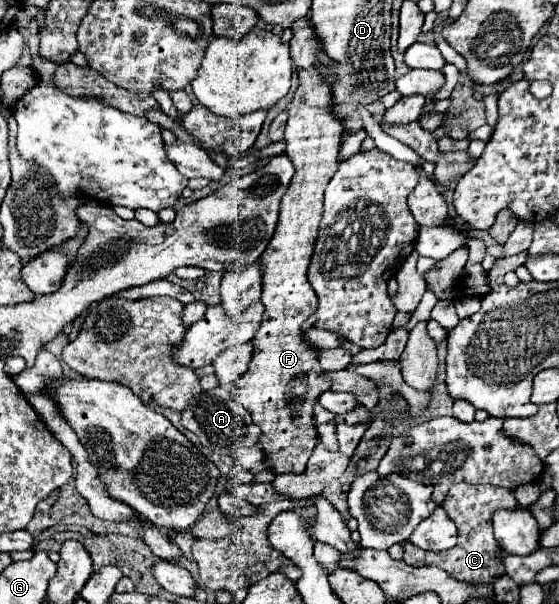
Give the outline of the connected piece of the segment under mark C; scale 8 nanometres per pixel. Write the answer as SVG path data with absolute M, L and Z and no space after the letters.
M458 483L452 485L442 509L446 511L446 515L456 523L458 527L458 543L450 549L450 551L442 551L442 553L426 553L426 555L418 555L416 547L412 543L404 543L404 555L408 559L408 563L412 565L412 561L424 561L424 565L438 565L442 567L448 575L452 575L458 581L470 581L470 583L492 583L498 575L504 573L504 565L502 561L496 557L498 555L498 543L492 535L492 515L498 507L504 509L514 509L516 507L516 499L512 491L504 491L502 487L492 487L492 485L468 485L468 483Z

